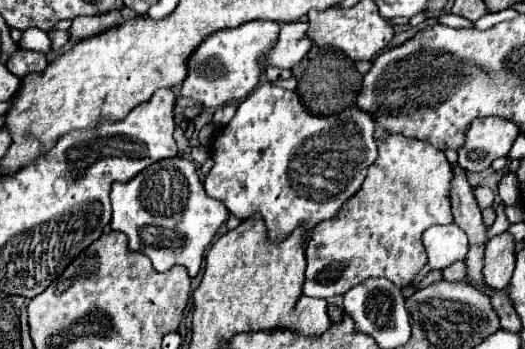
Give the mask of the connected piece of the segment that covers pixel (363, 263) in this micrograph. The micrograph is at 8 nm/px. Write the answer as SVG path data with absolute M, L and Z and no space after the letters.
M391 134L379 144L379 156L369 166L363 186L343 204L339 216L321 222L307 244L307 272L303 294L313 298L331 298L345 294L369 276L383 276L397 288L405 288L415 274L425 266L427 256L421 244L421 234L433 224L451 224L451 199L449 188L453 180L453 166L445 154L437 152L431 144L417 138L405 138L403 134Z

